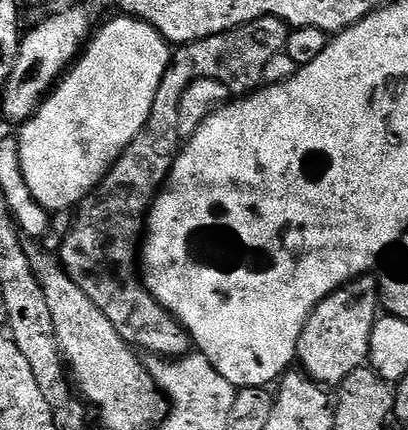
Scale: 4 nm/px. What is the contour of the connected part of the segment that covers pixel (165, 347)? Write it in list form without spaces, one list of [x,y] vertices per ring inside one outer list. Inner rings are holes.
[[[261,17],[232,31],[224,31],[208,39],[177,46],[173,50],[170,66],[164,71],[164,79],[160,79],[156,99],[152,99],[148,123],[144,123],[140,135],[132,139],[132,143],[123,151],[120,159],[106,172],[106,178],[87,195],[81,205],[77,206],[72,231],[68,231],[60,246],[62,265],[79,285],[80,291],[84,291],[84,295],[88,295],[88,299],[92,299],[92,303],[96,303],[96,307],[100,307],[100,311],[108,315],[112,327],[116,327],[116,331],[120,331],[120,335],[135,350],[148,349],[146,351],[149,354],[169,359],[183,356],[192,345],[186,328],[147,291],[138,266],[140,242],[146,232],[150,209],[161,193],[162,186],[166,184],[166,177],[172,171],[174,160],[180,152],[180,99],[196,79],[216,79],[238,95],[253,93],[263,84],[264,67],[268,67],[272,55],[287,48],[291,32],[291,26],[278,17]]]

